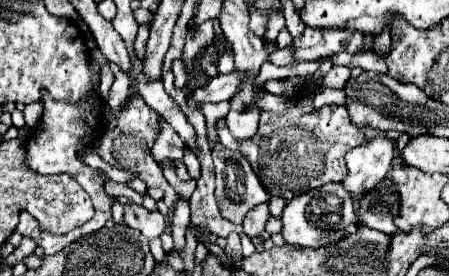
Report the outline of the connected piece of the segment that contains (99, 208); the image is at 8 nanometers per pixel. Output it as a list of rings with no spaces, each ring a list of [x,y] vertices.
[[[97,89],[91,91],[91,95],[85,95],[79,103],[61,103],[61,101],[55,101],[47,91],[41,93],[41,101],[43,101],[43,117],[41,117],[41,123],[29,133],[27,141],[25,141],[25,147],[27,147],[27,159],[25,164],[31,168],[31,171],[39,173],[39,175],[51,175],[51,173],[71,173],[79,183],[81,187],[87,192],[91,201],[95,214],[93,219],[87,221],[80,227],[77,227],[75,231],[71,231],[71,235],[49,235],[45,231],[37,231],[35,227],[35,217],[29,215],[29,213],[21,213],[21,221],[17,225],[17,231],[25,237],[31,237],[37,245],[43,247],[45,255],[55,255],[59,253],[67,243],[75,241],[77,237],[83,237],[87,233],[93,233],[93,231],[99,231],[105,226],[107,221],[112,219],[111,205],[113,205],[113,197],[105,193],[103,189],[103,179],[89,167],[85,165],[81,159],[79,159],[79,153],[85,149],[85,147],[91,147],[93,141],[99,137],[101,133],[101,127],[99,125],[89,125],[89,123],[101,123],[103,121],[103,99],[99,97]]]

